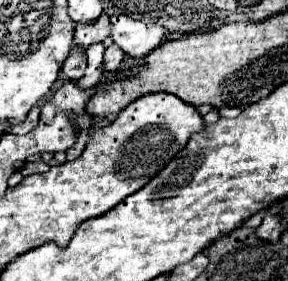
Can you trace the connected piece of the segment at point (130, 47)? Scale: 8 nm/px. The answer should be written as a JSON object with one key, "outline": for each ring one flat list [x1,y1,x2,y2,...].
{"outline":[[110,16,112,22,112,40,120,50,132,58,142,58,150,50,158,48,166,36,166,28,132,20,130,16]]}

